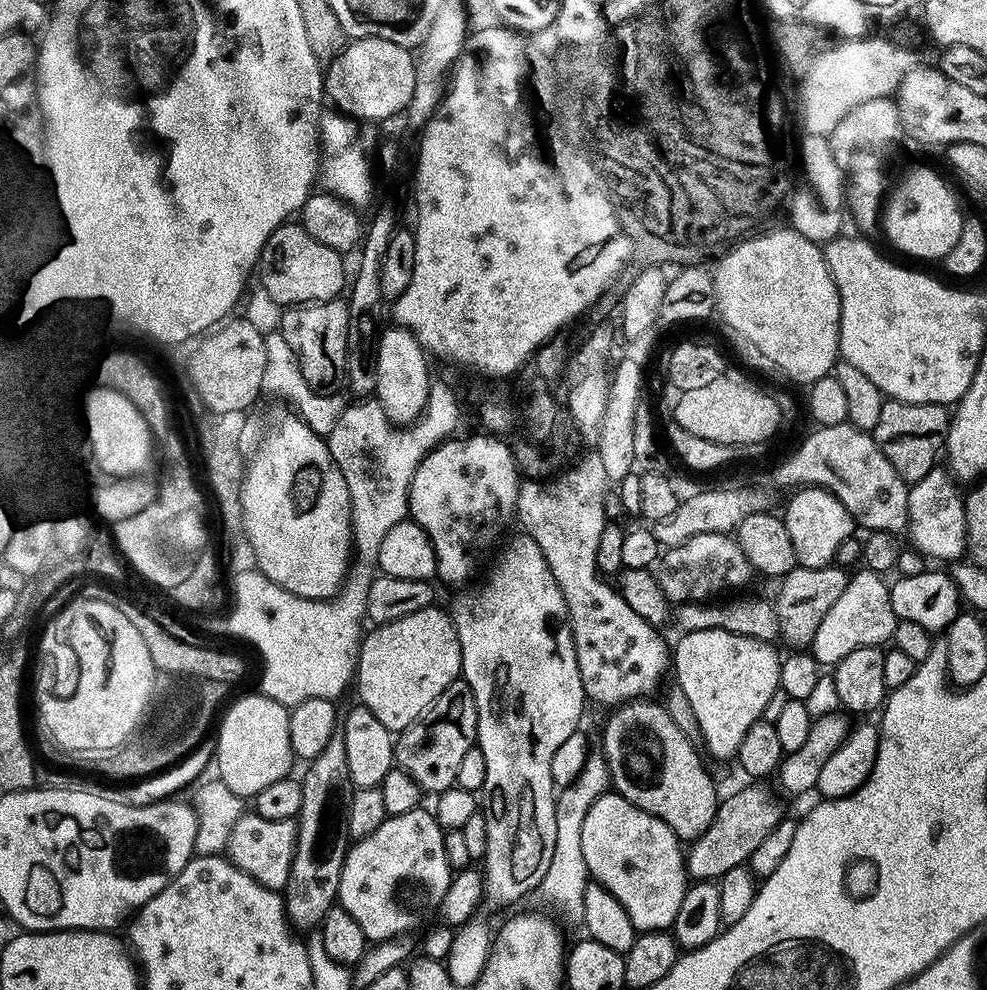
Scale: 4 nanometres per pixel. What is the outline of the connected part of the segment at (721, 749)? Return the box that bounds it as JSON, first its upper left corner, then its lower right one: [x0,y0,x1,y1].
[674,630,782,760]

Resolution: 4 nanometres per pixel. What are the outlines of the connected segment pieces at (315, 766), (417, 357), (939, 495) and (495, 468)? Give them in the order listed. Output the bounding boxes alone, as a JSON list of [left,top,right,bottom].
[[282,735,350,930],[374,327,432,426],[906,466,966,562],[408,434,522,584]]

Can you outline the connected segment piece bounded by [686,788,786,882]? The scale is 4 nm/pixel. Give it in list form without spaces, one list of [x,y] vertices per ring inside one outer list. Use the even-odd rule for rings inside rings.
[[[744,788],[719,801],[712,825],[697,840],[691,841],[686,852],[686,871],[693,881],[712,882],[730,870],[751,861],[758,842],[766,838],[785,819],[776,796],[768,788]]]

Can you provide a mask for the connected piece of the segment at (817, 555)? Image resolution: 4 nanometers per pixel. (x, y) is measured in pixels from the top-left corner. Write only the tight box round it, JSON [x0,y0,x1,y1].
[782,486,854,568]

